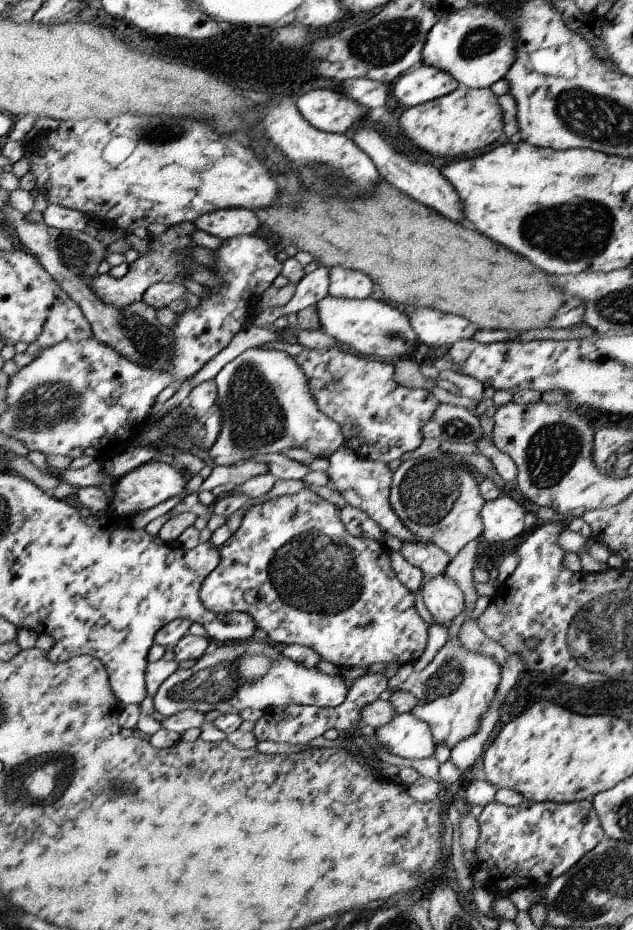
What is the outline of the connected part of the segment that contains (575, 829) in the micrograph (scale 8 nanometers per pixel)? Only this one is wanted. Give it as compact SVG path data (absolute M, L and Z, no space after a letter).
M587 800L557 804L557 802L521 802L513 808L491 802L477 818L479 838L475 848L473 884L485 886L491 894L511 894L517 888L541 890L561 874L569 872L589 850L593 850L605 832Z

